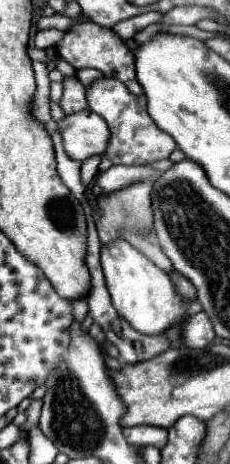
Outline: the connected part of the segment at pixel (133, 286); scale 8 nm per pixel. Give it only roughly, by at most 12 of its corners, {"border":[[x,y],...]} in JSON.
{"border":[[127,241],[101,247],[113,307],[163,335],[201,311]]}

